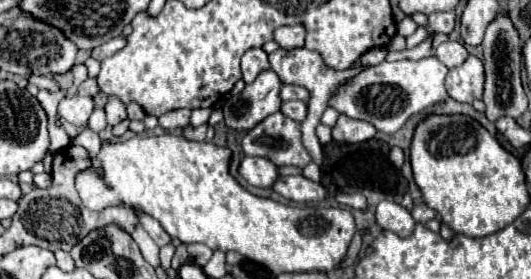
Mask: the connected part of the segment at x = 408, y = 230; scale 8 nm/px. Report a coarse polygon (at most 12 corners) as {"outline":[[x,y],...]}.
{"outline":[[381,201],[375,219],[381,229],[409,237],[411,213],[395,201]]}

